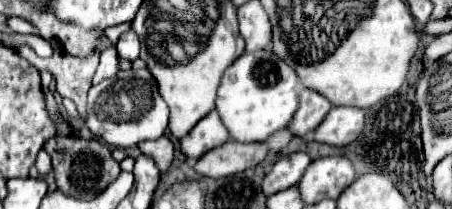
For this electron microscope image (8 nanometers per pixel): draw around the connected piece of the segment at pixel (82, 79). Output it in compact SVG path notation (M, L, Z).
M28 46L16 47L16 51L34 67L50 69L56 79L56 91L62 97L68 97L76 103L76 109L82 119L88 113L88 89L92 87L92 77L98 67L100 49L90 53L88 57L74 57L68 53L54 53L50 59L41 58Z

